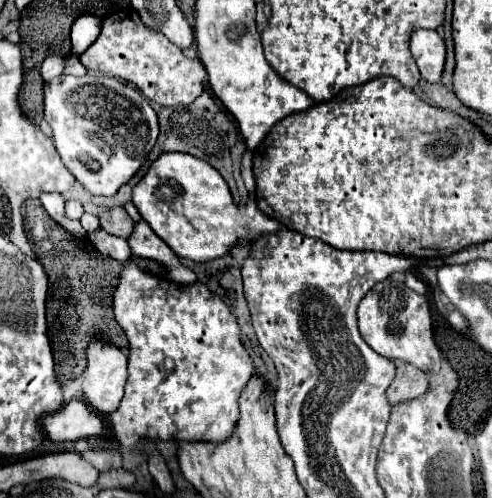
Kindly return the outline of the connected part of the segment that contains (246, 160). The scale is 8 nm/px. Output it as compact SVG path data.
M245 151L243 155L243 167L241 167L241 173L243 173L243 181L245 181L245 187L247 191L253 191L255 189L255 179L253 179L253 171L251 171L251 151Z

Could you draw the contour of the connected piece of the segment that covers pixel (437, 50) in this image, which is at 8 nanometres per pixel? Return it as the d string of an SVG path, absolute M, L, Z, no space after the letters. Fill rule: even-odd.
M419 29L411 33L411 53L419 65L421 77L429 83L439 83L445 67L445 43L437 31Z

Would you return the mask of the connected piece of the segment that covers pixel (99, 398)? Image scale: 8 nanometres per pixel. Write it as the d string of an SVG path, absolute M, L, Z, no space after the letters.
M91 339L87 347L87 369L83 373L83 393L103 415L115 411L127 383L127 357L113 343Z

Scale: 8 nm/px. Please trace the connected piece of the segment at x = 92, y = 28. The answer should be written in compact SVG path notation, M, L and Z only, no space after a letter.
M81 15L79 19L75 19L73 27L71 27L71 47L73 47L73 55L81 55L99 35L101 31L101 19L93 17L93 15Z

